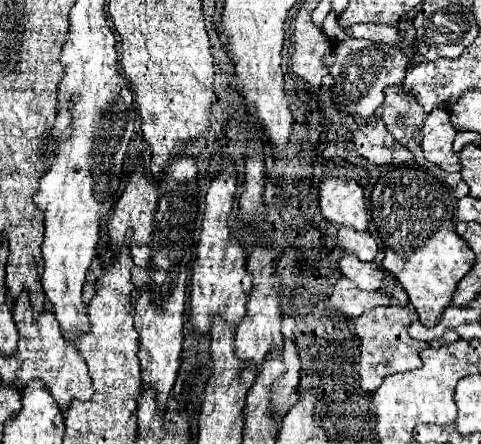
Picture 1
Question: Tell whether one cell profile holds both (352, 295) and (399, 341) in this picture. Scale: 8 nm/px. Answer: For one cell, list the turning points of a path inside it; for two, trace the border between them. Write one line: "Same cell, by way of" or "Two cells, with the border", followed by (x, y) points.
Two cells, with the border (360, 318), (363, 317), (364, 313), (373, 310), (375, 307), (389, 306), (393, 303)

